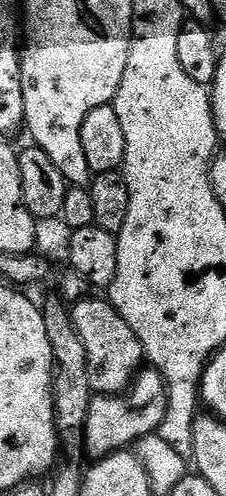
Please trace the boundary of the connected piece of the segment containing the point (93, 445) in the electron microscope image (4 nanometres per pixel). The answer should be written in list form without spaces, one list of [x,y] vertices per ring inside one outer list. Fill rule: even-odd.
[[[133,382],[129,390],[117,396],[93,396],[84,431],[85,446],[89,452],[93,451],[93,456],[103,457],[131,448],[137,439],[153,434],[159,428],[164,416],[161,392],[158,387],[156,392],[152,383],[140,382]]]

